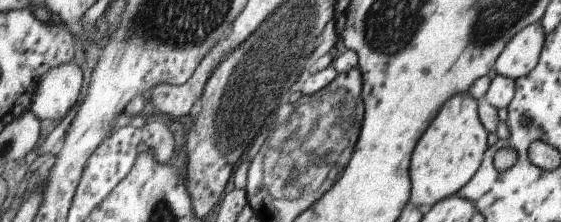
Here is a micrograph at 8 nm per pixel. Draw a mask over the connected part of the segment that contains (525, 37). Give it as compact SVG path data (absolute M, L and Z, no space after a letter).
M541 21L524 27L500 55L495 64L497 74L514 80L528 76L539 65L544 39L545 32Z

